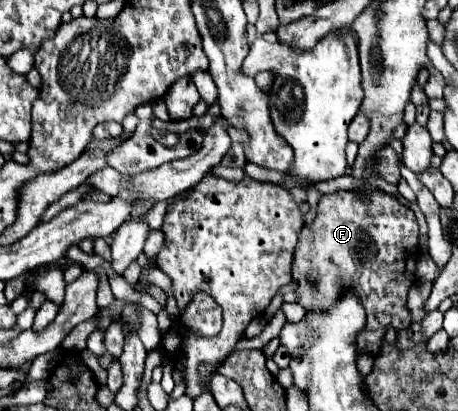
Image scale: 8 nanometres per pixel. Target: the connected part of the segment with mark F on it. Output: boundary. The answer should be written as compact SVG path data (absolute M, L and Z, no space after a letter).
M349 190L323 194L317 204L315 222L299 236L293 258L293 280L299 282L299 304L313 312L329 310L339 298L341 286L357 290L367 310L367 328L359 334L357 344L359 350L377 354L389 324L403 330L411 322L405 300L415 282L419 226L409 206L403 206L395 196L381 190L377 192L377 200L369 202L369 214L365 210L367 206L353 192L349 194Z

